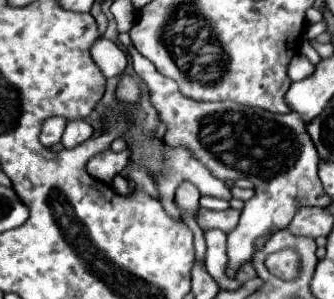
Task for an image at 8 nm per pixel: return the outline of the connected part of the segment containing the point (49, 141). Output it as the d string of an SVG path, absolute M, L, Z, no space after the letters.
M55 116L55 118L47 118L41 126L41 134L39 134L39 140L43 146L51 148L53 144L61 142L61 136L63 136L63 130L67 126L67 120L61 118L61 116Z

